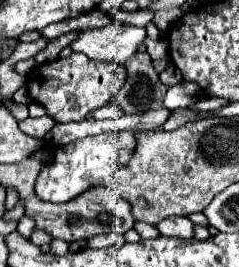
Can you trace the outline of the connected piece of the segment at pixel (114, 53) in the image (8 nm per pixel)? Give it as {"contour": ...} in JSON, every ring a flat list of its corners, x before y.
{"contour":[[109,25,101,29,83,31,71,43,71,49,85,53,89,59,109,61,109,63,117,63,125,67,127,61,133,59,133,55,145,43,145,37,147,35,143,27]]}

